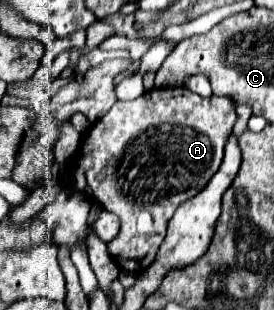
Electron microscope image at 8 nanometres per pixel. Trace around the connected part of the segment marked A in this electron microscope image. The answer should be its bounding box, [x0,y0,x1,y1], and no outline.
[68,86,236,272]

